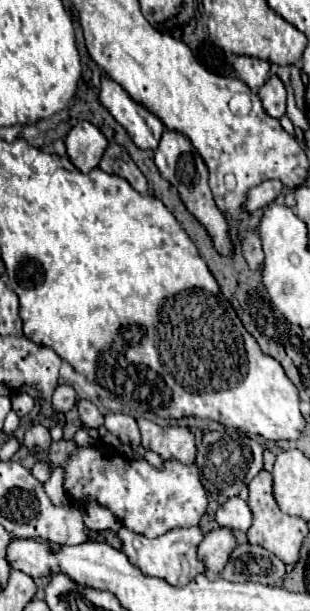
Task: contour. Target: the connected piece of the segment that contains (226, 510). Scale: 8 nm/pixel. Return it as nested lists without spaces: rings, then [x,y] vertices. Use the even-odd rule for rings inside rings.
[[[229,498],[215,514],[215,520],[219,526],[225,526],[225,528],[231,528],[231,530],[241,530],[241,532],[247,532],[251,522],[253,522],[253,514],[251,514],[251,508],[245,500],[241,498]]]

